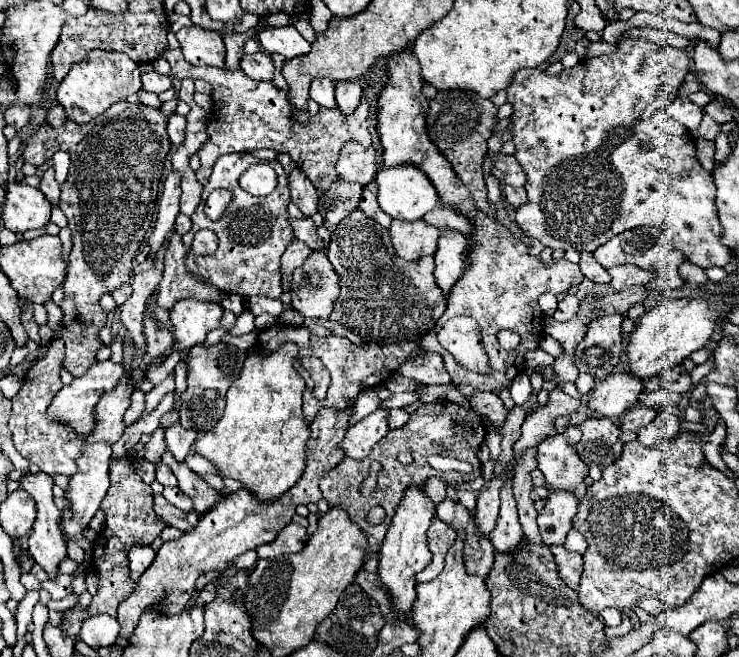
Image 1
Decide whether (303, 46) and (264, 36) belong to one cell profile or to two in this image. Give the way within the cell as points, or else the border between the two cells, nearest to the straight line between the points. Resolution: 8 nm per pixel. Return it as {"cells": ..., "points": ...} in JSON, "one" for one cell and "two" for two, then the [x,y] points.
{"cells":"one","points":[[285,47]]}

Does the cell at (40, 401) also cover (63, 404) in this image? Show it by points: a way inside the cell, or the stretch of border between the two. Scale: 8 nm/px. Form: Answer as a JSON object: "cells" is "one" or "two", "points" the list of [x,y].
{"cells":"two","points":[[63,386],[58,394],[54,396],[54,401],[51,403],[50,408],[48,408],[49,417],[51,421],[63,422],[75,430]]}

